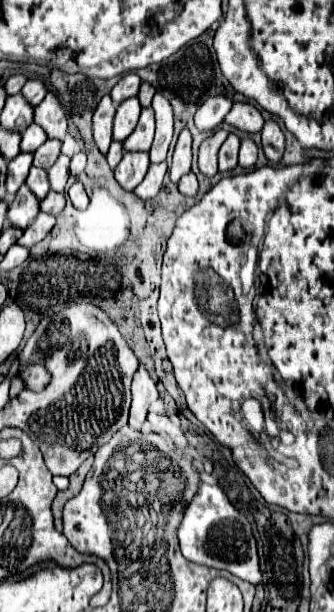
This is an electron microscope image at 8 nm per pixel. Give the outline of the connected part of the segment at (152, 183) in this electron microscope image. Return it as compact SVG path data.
M161 162L161 164L151 164L149 166L149 172L147 176L143 178L143 182L133 190L141 200L149 200L149 198L155 198L161 190L161 182L163 182L163 176L167 172L167 164Z

